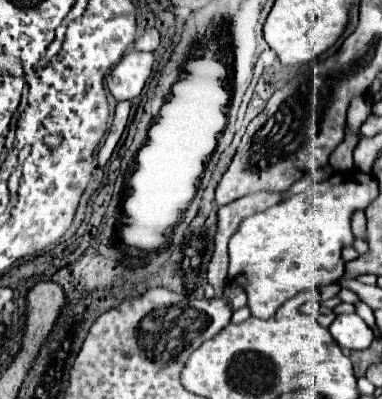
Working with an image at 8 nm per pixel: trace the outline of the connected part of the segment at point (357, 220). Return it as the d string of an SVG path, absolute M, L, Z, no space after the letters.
M362 211L354 213L354 217L352 217L352 231L354 231L356 237L366 241L366 215Z

